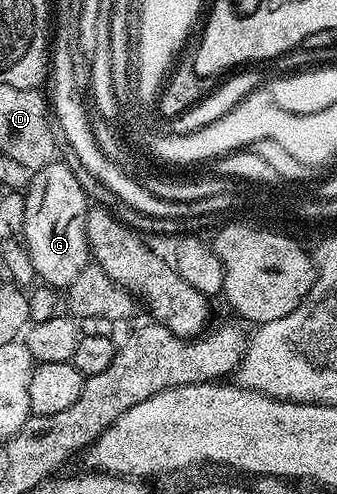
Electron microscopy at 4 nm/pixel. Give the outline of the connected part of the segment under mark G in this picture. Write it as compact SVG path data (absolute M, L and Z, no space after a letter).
M54 161L40 172L41 192L26 202L23 233L36 278L46 287L68 289L84 267L90 266L88 237L85 232L87 196L78 172Z

